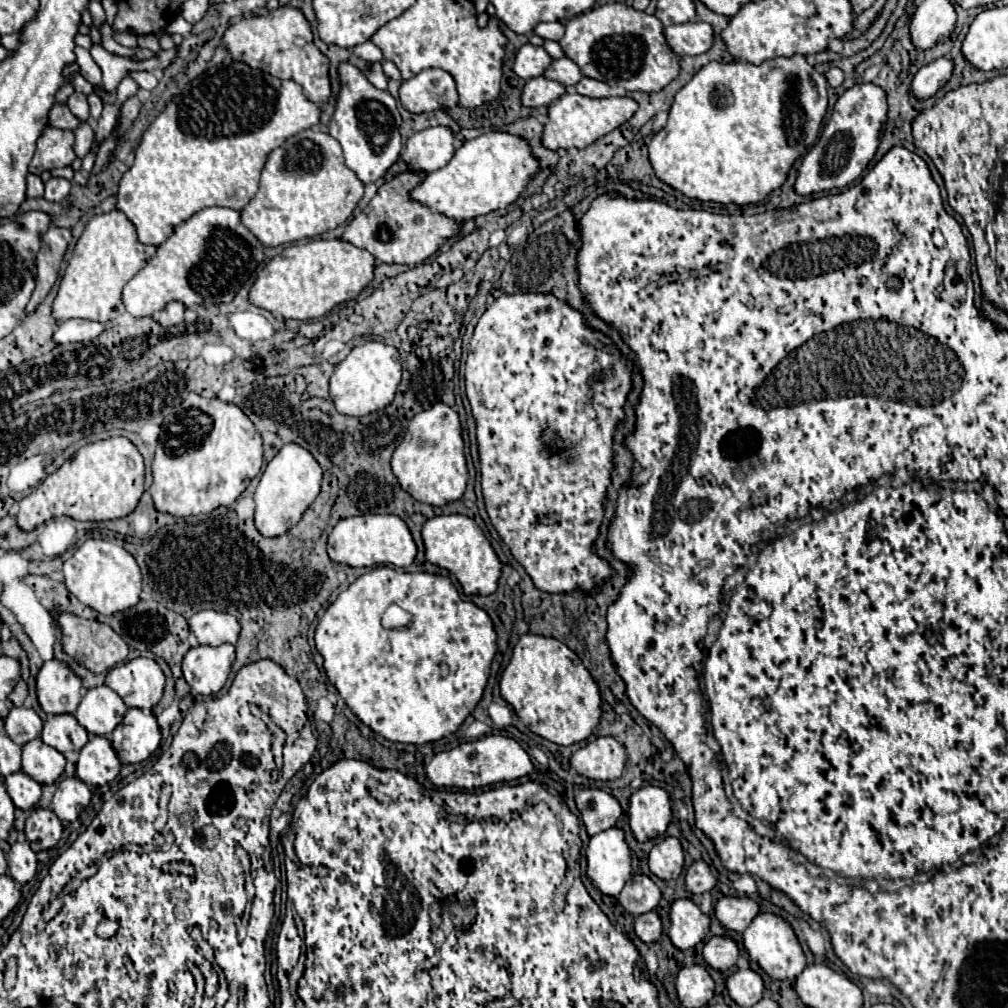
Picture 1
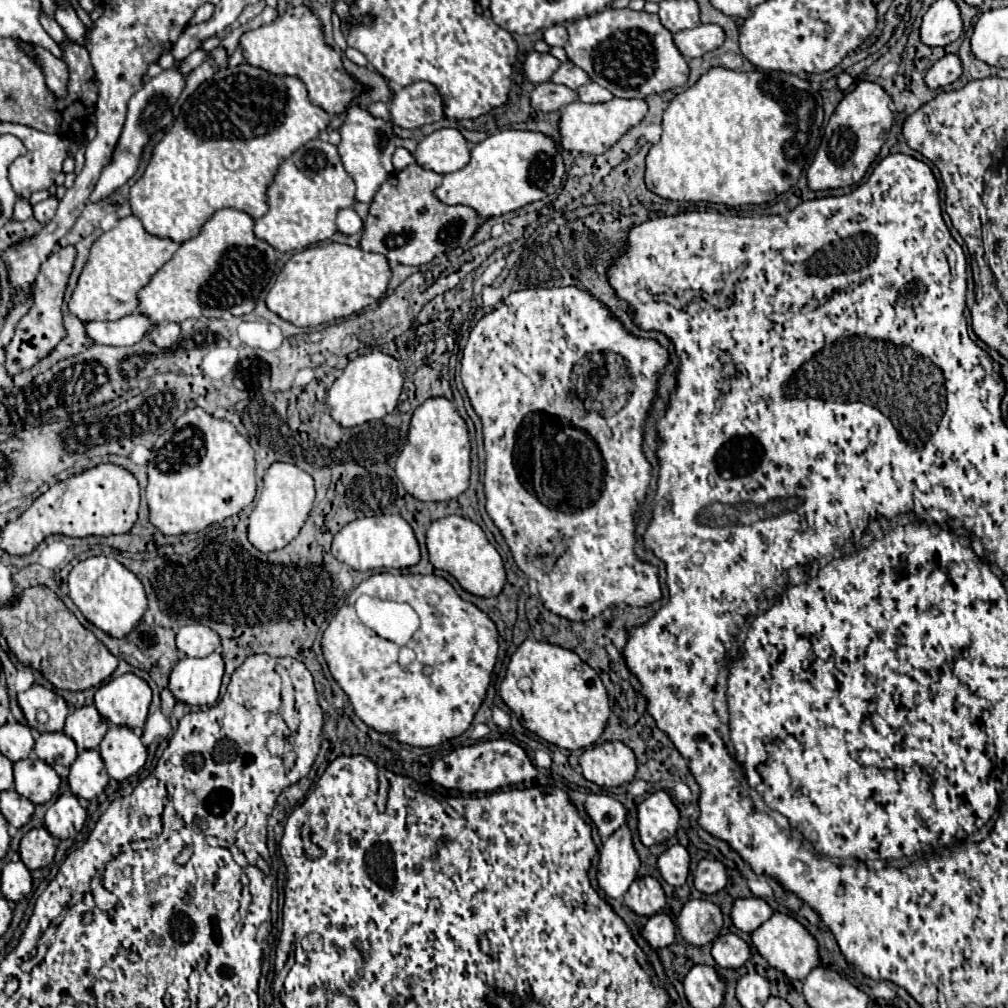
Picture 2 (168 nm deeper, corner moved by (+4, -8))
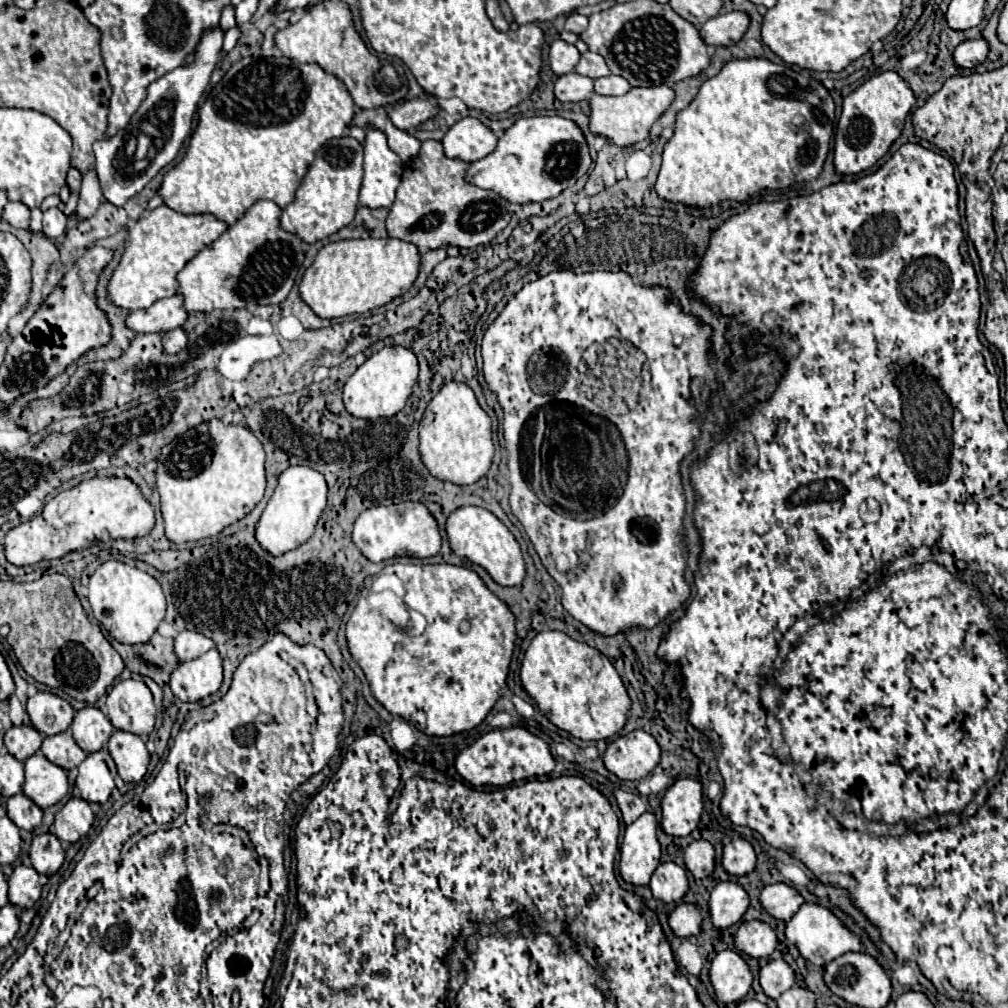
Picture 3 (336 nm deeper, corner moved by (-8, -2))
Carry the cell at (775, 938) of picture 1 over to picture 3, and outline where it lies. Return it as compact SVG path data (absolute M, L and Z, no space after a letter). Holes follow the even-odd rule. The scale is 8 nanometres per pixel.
M804 903L800 907L800 911L786 923L786 937L788 937L788 941L792 941L798 947L798 951L802 953L804 959L808 959L820 967L848 951L862 949L860 937L856 933L852 933L846 925L842 925L842 921L830 909L816 905L816 903Z

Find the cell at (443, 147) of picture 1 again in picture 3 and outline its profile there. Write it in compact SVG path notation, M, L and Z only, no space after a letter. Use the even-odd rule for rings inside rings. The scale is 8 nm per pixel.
M464 117L456 125L448 129L442 139L446 157L462 159L466 163L474 163L496 149L498 137L490 127L474 117Z

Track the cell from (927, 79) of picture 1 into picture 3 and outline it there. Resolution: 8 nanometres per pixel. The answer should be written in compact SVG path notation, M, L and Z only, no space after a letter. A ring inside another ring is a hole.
M982 37L966 39L956 47L954 61L962 69L974 69L976 65L984 63L984 59L988 57L988 51L990 51L990 45L986 45L986 39Z

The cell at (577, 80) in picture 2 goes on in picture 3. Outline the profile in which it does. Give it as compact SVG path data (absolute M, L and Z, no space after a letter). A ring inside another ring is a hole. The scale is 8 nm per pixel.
M586 51L578 65L576 65L576 73L580 75L586 75L590 79L598 79L598 77L604 77L604 75L610 75L610 67L606 65L604 57L598 55L598 53L592 53L592 51Z

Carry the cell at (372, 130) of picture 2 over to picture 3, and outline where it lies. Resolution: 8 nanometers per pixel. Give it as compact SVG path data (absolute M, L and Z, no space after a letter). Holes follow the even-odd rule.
M368 129L364 141L364 183L360 189L360 205L370 209L390 207L402 177L402 159L388 147L386 135Z

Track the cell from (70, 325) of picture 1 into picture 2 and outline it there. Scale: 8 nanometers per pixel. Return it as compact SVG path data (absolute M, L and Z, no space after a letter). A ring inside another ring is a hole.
M132 313L118 321L92 321L86 325L86 335L98 345L134 345L144 337L150 325L148 317Z

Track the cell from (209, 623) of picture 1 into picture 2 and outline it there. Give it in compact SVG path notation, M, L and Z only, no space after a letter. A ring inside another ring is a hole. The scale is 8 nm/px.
M186 625L180 627L176 635L176 645L188 657L206 657L220 647L220 639L218 635L214 635L214 631L210 631L210 627Z

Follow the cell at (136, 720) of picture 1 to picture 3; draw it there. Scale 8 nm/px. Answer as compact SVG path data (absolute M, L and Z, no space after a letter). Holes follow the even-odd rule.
M114 731L108 741L108 751L116 763L122 781L126 783L142 781L142 777L146 775L150 753L146 749L146 743L138 735Z

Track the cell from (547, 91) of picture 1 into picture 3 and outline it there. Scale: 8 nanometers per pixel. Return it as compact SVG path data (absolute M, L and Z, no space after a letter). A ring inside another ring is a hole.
M566 73L558 77L554 85L554 95L560 101L584 101L590 99L594 93L594 81L590 77L578 73Z

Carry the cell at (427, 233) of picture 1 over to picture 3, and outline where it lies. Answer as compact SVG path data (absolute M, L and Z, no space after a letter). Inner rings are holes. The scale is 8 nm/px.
M424 141L418 157L404 167L396 201L386 219L388 235L410 241L420 251L438 249L442 245L456 245L462 249L488 245L510 223L510 201L498 197L494 191L470 185L464 179L468 167L466 161L446 157L440 141Z

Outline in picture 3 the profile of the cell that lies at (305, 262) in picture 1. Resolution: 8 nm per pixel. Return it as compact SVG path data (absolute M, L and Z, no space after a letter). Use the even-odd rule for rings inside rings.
M348 239L324 245L312 267L300 281L300 297L318 317L342 317L378 309L392 299L404 295L420 273L420 251L416 245L384 239Z

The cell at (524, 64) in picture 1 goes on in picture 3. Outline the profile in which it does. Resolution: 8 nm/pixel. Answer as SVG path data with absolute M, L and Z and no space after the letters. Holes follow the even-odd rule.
M556 39L550 45L550 65L556 75L572 73L574 67L578 65L578 59L580 59L580 51L572 43Z

